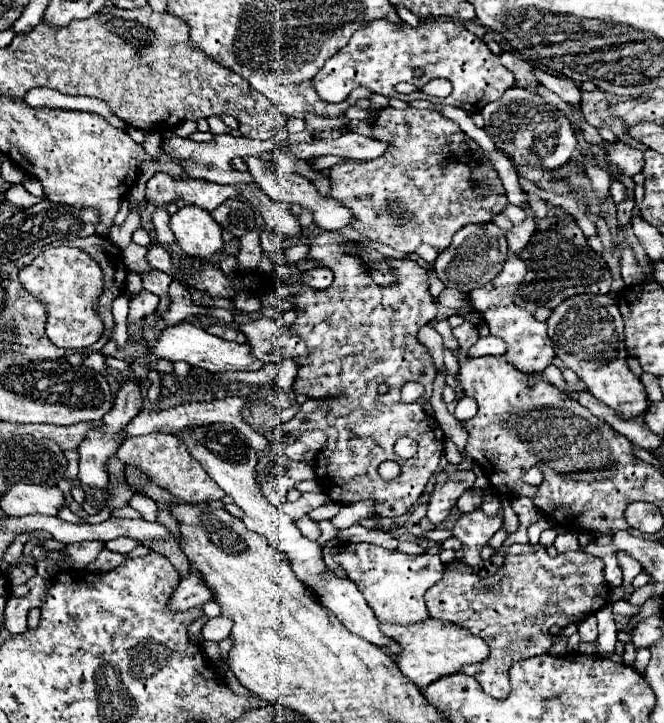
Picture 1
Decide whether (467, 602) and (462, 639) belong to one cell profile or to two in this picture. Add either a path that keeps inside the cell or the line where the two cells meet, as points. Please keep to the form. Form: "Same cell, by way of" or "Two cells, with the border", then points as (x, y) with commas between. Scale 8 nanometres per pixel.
Two cells, with the border (438, 618), (454, 622), (454, 624), (466, 628), (472, 634), (479, 636), (481, 641), (484, 641), (489, 648)

